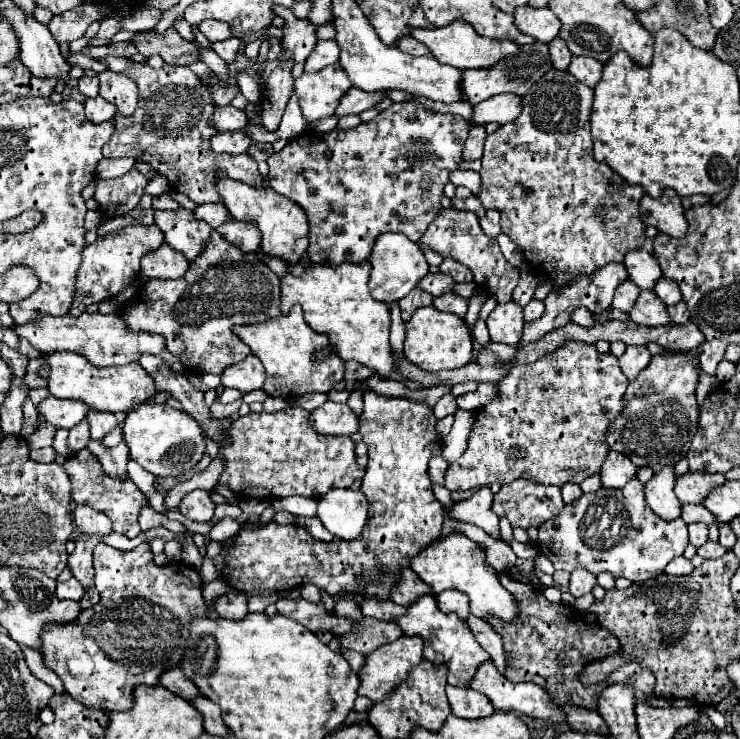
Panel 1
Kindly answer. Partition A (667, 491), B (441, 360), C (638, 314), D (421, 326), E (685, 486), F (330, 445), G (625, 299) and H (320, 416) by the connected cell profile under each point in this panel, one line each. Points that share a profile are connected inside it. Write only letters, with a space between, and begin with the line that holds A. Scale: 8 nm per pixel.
A
B D
C
E
F
G
H

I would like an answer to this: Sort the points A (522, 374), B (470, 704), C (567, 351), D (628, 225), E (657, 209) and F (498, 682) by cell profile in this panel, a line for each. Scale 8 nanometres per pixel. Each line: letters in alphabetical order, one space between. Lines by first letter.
A C
B
D
E
F

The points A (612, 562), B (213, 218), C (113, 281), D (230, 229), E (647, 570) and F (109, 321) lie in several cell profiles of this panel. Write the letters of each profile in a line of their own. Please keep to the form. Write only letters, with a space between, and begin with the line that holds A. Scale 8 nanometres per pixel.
A E
B
C
D
F

